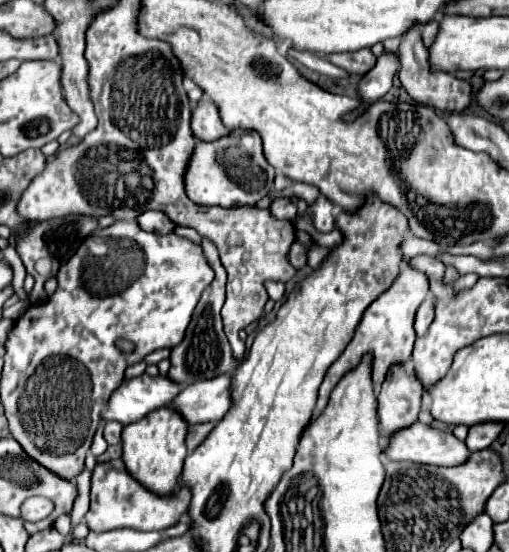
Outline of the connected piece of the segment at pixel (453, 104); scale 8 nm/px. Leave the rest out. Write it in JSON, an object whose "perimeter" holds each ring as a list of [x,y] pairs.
{"perimeter":[[[412,29],[410,33],[406,33],[406,37],[400,37],[400,81],[402,87],[408,91],[408,95],[422,103],[422,105],[430,105],[438,111],[450,111],[450,113],[464,113],[470,103],[472,103],[472,85],[464,79],[454,77],[452,73],[430,73],[428,71],[428,57],[426,57],[426,47],[422,43],[422,31],[420,29]]]}

